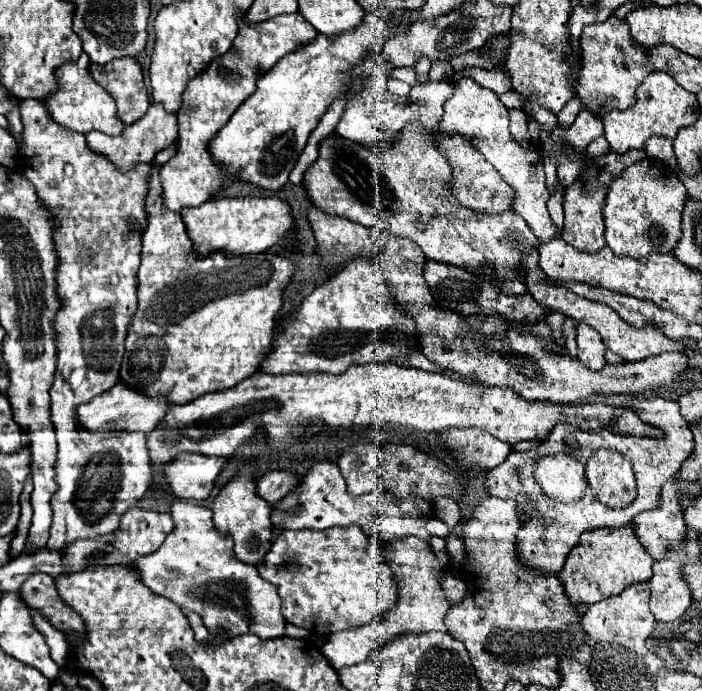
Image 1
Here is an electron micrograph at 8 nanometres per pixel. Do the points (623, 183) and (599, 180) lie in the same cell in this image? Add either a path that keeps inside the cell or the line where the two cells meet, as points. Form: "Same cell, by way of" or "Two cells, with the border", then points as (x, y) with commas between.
Two cells, with the border (607, 245), (604, 236), (605, 224), (602, 206), (606, 199), (608, 186), (628, 166), (647, 157)

